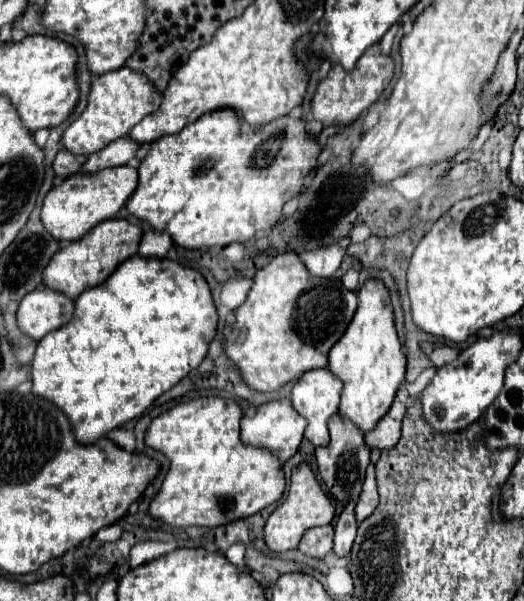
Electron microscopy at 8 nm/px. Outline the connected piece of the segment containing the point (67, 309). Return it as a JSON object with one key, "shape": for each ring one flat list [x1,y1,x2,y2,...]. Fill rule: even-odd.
{"shape":[[39,286,35,288,35,292,29,292,21,300,17,312,19,328,33,340,41,340,45,334,67,324,73,318,73,310,75,310,73,298,47,286]]}

